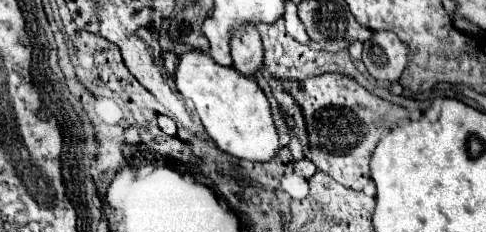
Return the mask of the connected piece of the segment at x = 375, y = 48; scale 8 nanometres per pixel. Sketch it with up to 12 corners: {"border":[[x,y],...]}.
{"border":[[376,31],[362,61],[374,79],[396,83],[408,49],[394,33]]}

